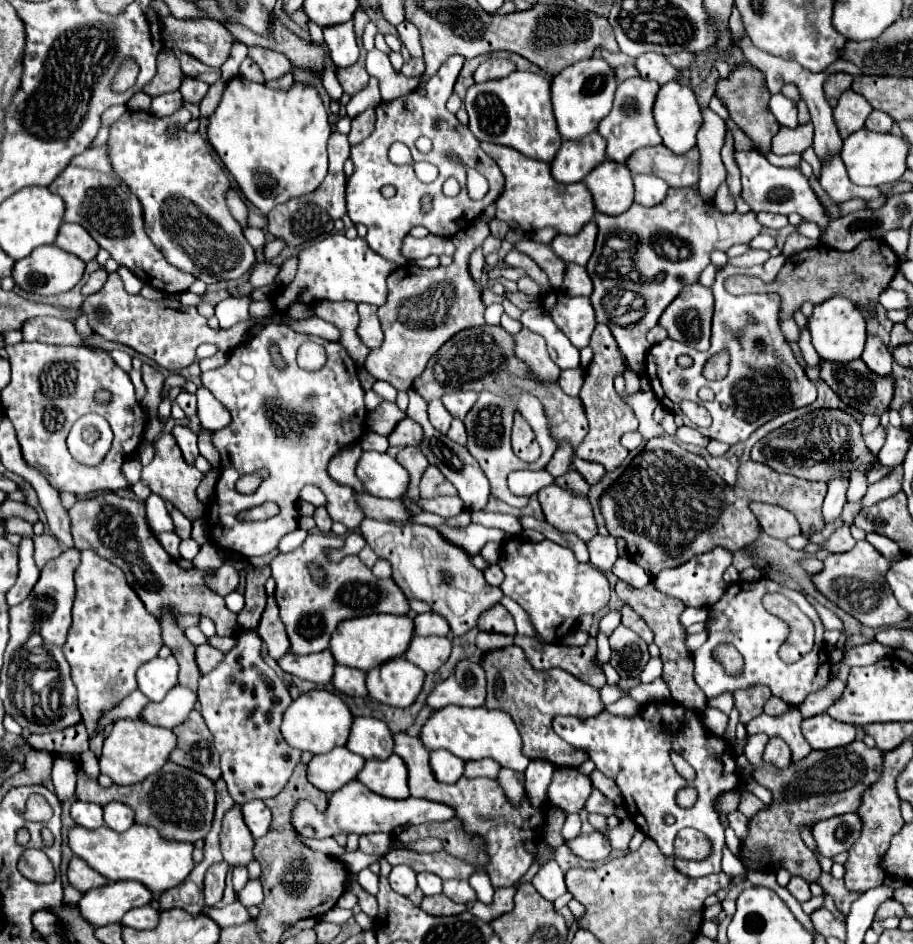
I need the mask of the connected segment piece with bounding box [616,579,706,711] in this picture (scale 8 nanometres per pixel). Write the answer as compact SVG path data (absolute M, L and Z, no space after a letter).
M618 580L616 583L616 593L618 597L628 603L644 621L646 625L654 631L654 643L660 649L660 659L662 659L662 679L666 681L672 701L696 709L696 711L704 711L706 709L706 695L704 691L700 691L700 687L694 681L694 661L692 661L692 653L686 647L686 627L680 623L680 613L686 609L686 605L680 599L672 599L670 595L664 595L662 591L658 591L653 583L644 587L644 591L637 591L634 587L630 587L628 583Z

